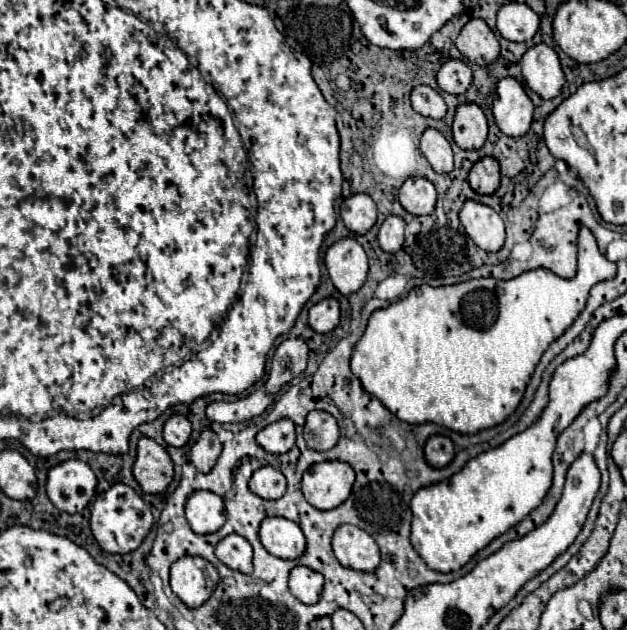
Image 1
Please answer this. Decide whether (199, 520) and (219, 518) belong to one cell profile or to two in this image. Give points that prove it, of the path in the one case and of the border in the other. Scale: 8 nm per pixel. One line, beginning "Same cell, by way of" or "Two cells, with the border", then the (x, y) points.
Same cell, by way of (199, 522)

